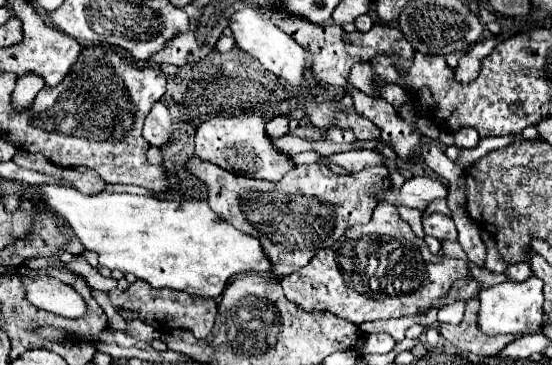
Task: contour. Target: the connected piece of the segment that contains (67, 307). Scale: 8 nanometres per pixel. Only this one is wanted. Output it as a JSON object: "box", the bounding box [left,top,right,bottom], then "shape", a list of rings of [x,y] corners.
{"box":[22,275,86,317],"shape":[[[26,275],[22,277],[26,291],[28,291],[28,301],[36,305],[38,309],[62,315],[62,317],[80,317],[86,311],[86,303],[82,297],[64,281],[58,281],[50,275],[28,279]]]}

